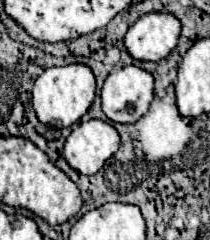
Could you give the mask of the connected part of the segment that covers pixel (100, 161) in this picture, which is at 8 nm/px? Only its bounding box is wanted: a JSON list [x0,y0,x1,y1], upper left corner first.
[64,118,120,174]

